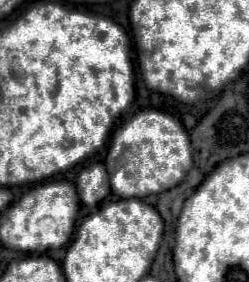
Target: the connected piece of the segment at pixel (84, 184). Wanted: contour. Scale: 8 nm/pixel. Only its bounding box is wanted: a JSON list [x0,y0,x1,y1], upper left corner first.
[75,163,111,207]

